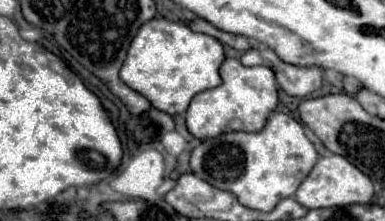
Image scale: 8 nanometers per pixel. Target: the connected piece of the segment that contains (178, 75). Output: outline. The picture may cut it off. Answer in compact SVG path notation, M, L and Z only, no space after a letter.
M152 18L146 22L128 48L128 56L120 70L120 78L132 90L150 100L152 108L170 116L186 112L192 96L222 84L218 74L224 62L224 46L206 34L192 32L186 24Z

